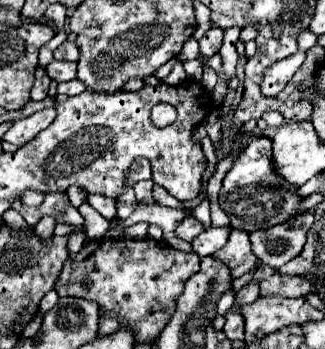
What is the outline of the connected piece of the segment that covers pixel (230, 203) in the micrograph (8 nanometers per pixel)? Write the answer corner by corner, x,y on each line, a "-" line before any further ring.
253,138
247,148
241,150
233,166
223,178
223,186
219,190
219,206
229,216
231,226
237,230
245,230
247,234
255,230
267,230
275,224
281,224
293,218
293,208
303,198
293,192
291,186
283,184
281,178
275,176
271,168
271,140
269,138

